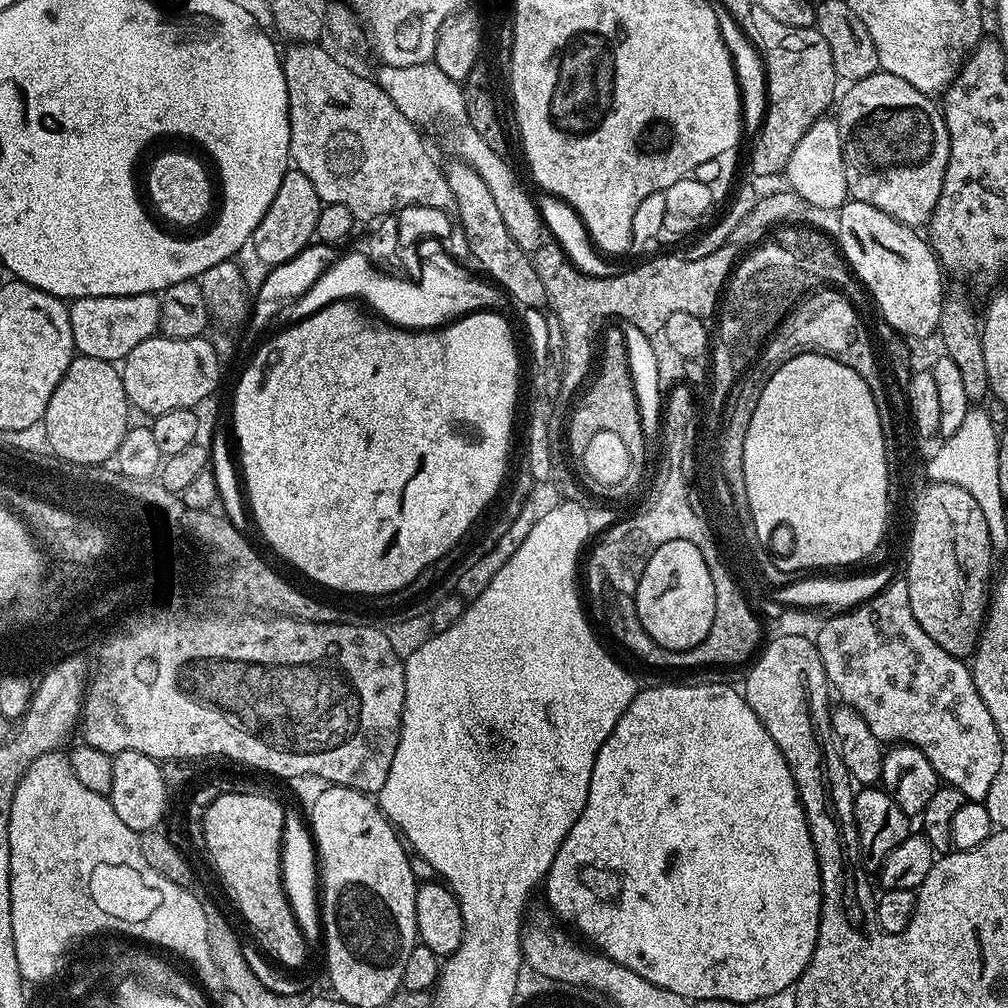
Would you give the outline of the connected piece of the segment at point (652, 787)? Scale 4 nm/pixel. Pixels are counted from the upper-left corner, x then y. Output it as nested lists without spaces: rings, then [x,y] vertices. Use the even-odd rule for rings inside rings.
[[[660,684],[645,692],[644,689],[637,691],[634,702],[626,706],[626,714],[618,718],[618,726],[614,726],[610,738],[602,742],[594,758],[586,806],[578,822],[570,826],[570,834],[566,834],[558,854],[554,854],[542,892],[543,888],[548,895],[547,907],[557,921],[573,924],[585,936],[585,941],[593,940],[588,942],[614,962],[646,978],[646,982],[674,990],[674,994],[682,994],[682,998],[693,1002],[718,998],[748,1006],[787,988],[789,991],[806,970],[818,938],[820,867],[794,774],[790,774],[782,750],[778,750],[774,738],[770,738],[758,714],[750,710],[743,695],[731,684]]]

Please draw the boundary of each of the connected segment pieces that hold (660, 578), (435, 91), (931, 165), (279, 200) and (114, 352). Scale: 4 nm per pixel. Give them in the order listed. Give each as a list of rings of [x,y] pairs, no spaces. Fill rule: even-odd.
[[[669,540],[665,545],[659,546],[646,562],[634,599],[642,630],[646,630],[658,646],[676,652],[689,651],[698,646],[706,634],[710,634],[710,626],[714,622],[714,578],[710,578],[702,550],[698,550],[693,542],[684,540]]]
[[[435,62],[415,64],[414,66],[390,66],[380,64],[374,73],[374,79],[386,94],[390,94],[390,102],[406,114],[406,118],[415,125],[425,126],[431,120],[445,120],[448,124],[456,124],[452,128],[452,140],[461,152],[463,163],[469,164],[474,171],[490,186],[490,195],[502,214],[502,222],[506,222],[506,230],[510,230],[510,238],[518,242],[518,246],[529,254],[535,252],[546,236],[546,229],[541,221],[537,201],[528,197],[526,189],[520,185],[516,172],[507,164],[508,160],[499,156],[486,146],[486,143],[467,124],[466,106],[463,104],[463,90],[457,81],[446,78],[442,70],[438,70]]]
[[[877,70],[861,80],[853,80],[838,100],[840,113],[834,116],[842,142],[842,158],[846,166],[846,186],[851,199],[861,200],[910,228],[919,229],[932,219],[932,211],[942,194],[946,166],[950,158],[950,138],[943,111],[931,95],[914,90],[910,82],[894,78],[894,74]]]
[[[295,170],[288,171],[282,178],[282,186],[278,186],[278,194],[274,194],[274,202],[270,202],[270,210],[262,214],[262,222],[254,230],[250,248],[265,266],[286,263],[313,243],[321,207],[318,190],[314,190],[310,178]]]
[[[147,292],[137,296],[77,296],[68,304],[74,349],[79,355],[123,362],[146,338],[160,332],[160,296]]]

